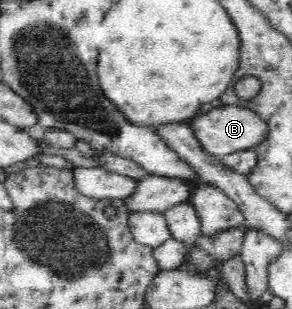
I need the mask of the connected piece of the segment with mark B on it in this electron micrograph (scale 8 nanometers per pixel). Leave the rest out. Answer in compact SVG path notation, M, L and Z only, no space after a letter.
M223 105L197 116L189 122L201 146L215 156L251 150L267 140L269 125L255 111L239 105Z

